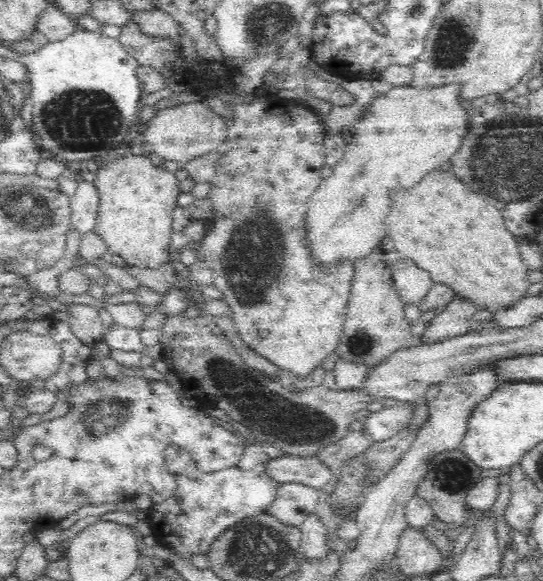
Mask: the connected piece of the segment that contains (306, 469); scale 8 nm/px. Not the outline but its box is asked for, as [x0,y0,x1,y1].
[265,454,334,490]

